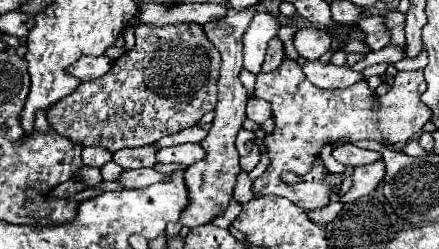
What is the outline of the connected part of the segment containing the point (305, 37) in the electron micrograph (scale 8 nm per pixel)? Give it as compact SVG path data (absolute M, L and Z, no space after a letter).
M317 26L299 28L295 34L295 48L305 60L317 60L331 50L331 34Z

